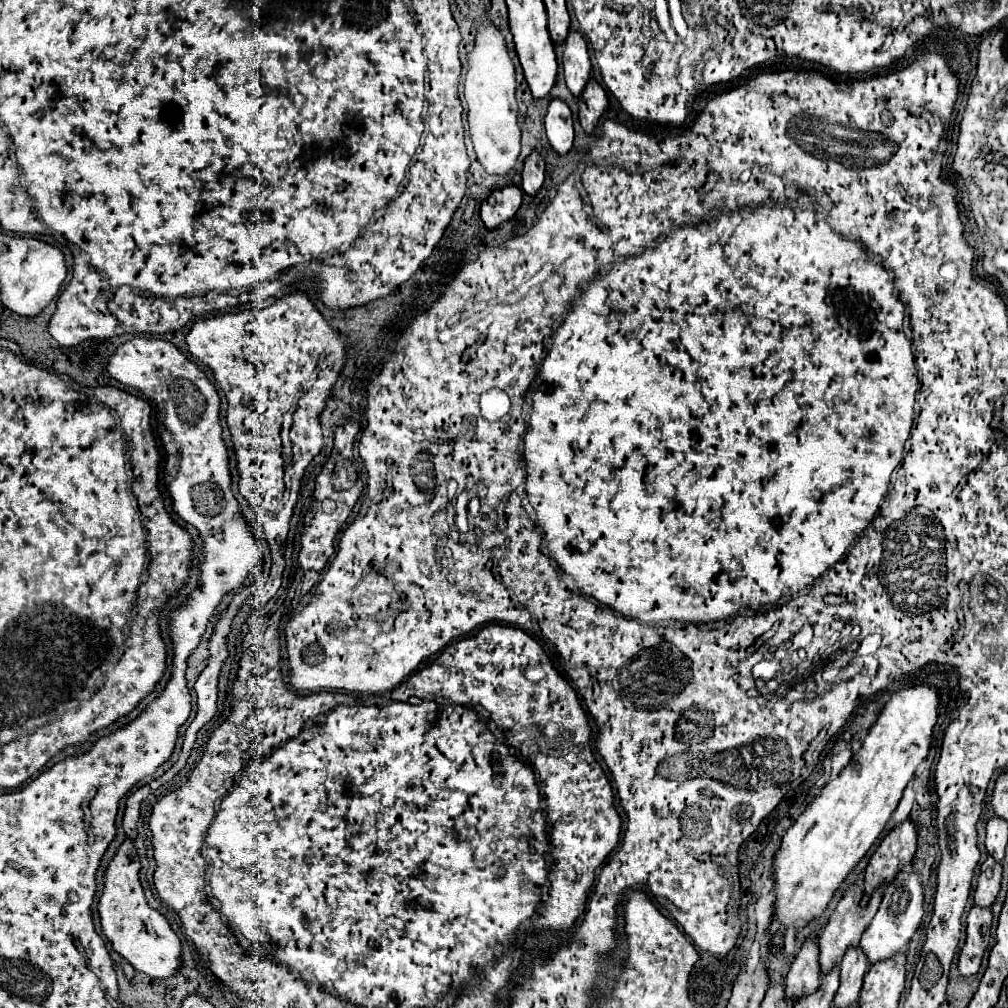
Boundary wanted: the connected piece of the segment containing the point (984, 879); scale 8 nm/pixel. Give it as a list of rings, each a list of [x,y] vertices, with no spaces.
[[[991,855],[983,861],[981,873],[977,879],[977,889],[975,889],[975,905],[979,907],[991,907],[991,903],[997,899],[999,887],[1001,887],[1001,877],[1003,877],[1003,865],[997,863]]]

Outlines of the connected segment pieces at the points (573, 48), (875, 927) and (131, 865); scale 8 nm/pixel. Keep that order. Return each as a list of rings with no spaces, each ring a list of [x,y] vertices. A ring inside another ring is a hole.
[[[571,31],[565,41],[563,73],[565,73],[565,81],[567,81],[569,91],[575,97],[579,97],[591,79],[591,61],[589,61],[585,39],[577,31]]]
[[[911,863],[895,875],[893,883],[883,891],[883,901],[879,905],[879,911],[873,919],[873,923],[867,927],[865,935],[861,937],[861,951],[865,953],[869,965],[875,965],[879,961],[893,959],[899,953],[907,951],[907,943],[911,941],[913,933],[921,925],[923,917],[923,889],[919,883],[919,877],[913,873]]]
[[[121,845],[115,857],[109,861],[103,873],[103,891],[99,895],[99,917],[103,935],[109,939],[111,947],[125,957],[137,971],[149,977],[169,977],[179,969],[181,941],[171,931],[167,919],[153,911],[143,895],[139,883],[139,859],[133,845]]]

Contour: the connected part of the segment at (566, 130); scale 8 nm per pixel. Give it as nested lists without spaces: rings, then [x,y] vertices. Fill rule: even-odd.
[[[553,99],[549,103],[549,111],[545,115],[545,129],[547,129],[547,139],[551,147],[559,155],[567,155],[573,147],[575,129],[573,129],[571,109],[561,99]]]

